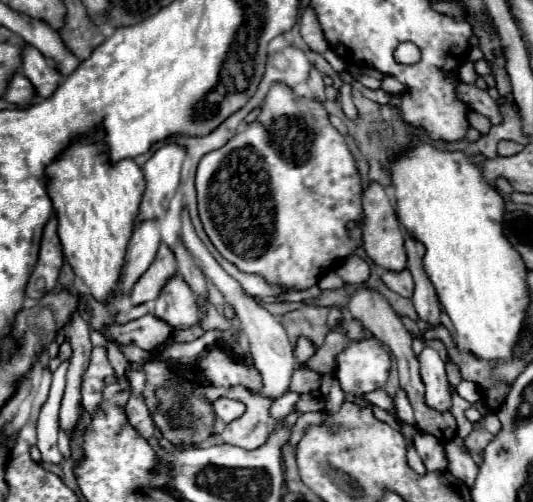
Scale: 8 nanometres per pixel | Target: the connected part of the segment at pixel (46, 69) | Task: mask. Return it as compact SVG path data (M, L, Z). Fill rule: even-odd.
M25 44L21 72L23 72L23 76L27 76L31 80L31 84L35 86L35 92L41 98L49 98L61 80L59 70L51 62L47 62L47 58L31 44Z

